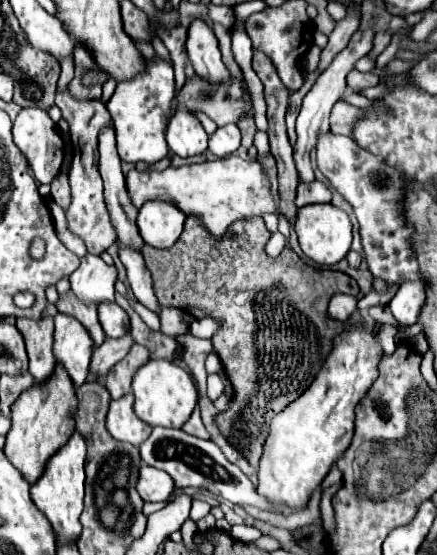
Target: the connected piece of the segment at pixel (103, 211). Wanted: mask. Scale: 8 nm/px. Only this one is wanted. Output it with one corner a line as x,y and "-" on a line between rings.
68,87
56,93
56,105
60,107
62,117
70,125
70,141
74,147
74,159
72,159
70,173
68,173
70,187
72,187
72,203
66,209
68,229
86,243
88,253
100,255
112,243
116,243
116,229
110,221
110,213
104,203
102,179
98,173
98,131
106,123
110,123
110,113
100,99
76,99
72,97

